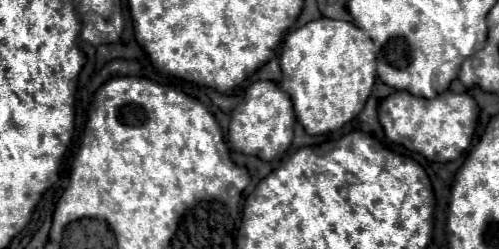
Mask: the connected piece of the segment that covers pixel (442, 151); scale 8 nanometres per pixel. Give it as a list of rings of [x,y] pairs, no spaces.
[[[395,91],[379,103],[379,121],[389,141],[399,143],[409,151],[417,151],[429,161],[437,163],[455,161],[471,145],[478,114],[479,108],[471,95],[453,91],[439,93],[435,99],[415,97],[407,91]]]

